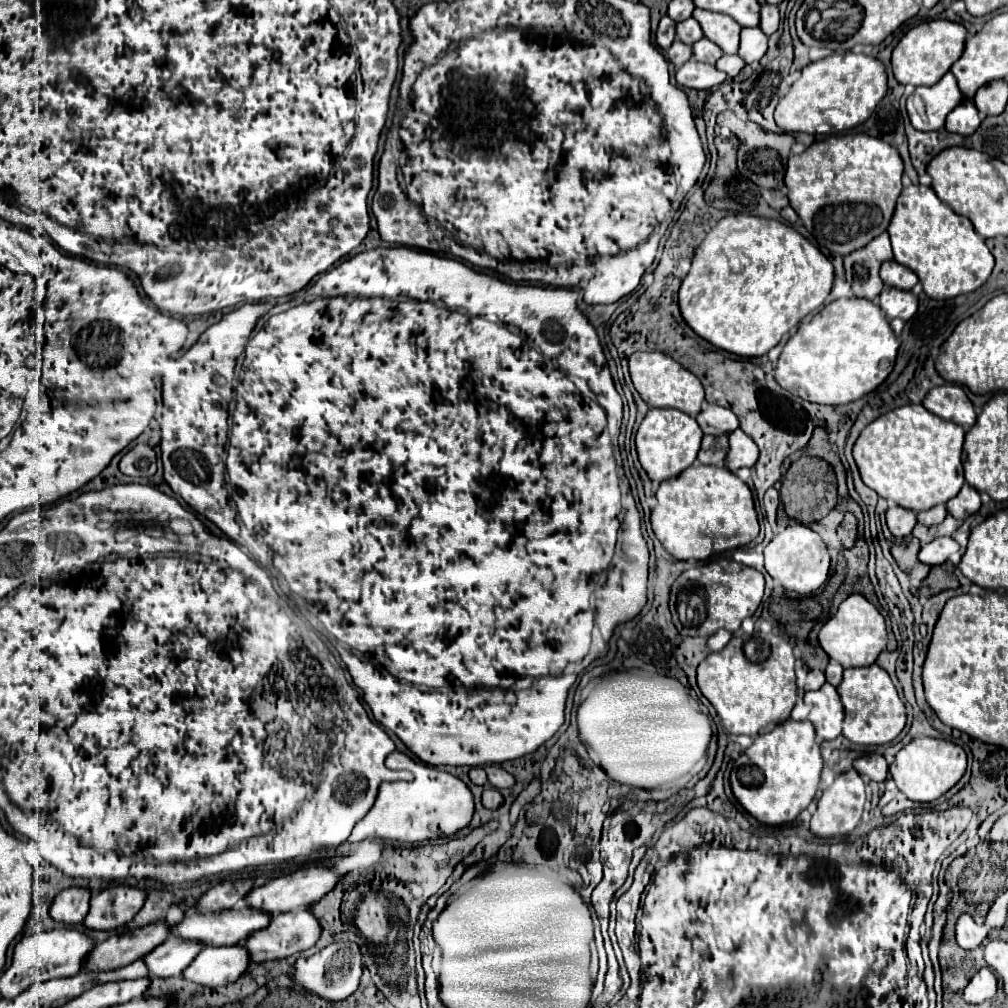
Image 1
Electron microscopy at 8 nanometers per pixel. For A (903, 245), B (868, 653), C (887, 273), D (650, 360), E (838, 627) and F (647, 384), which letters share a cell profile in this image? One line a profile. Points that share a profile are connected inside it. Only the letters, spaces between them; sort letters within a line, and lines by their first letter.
A
B E
C
D F

